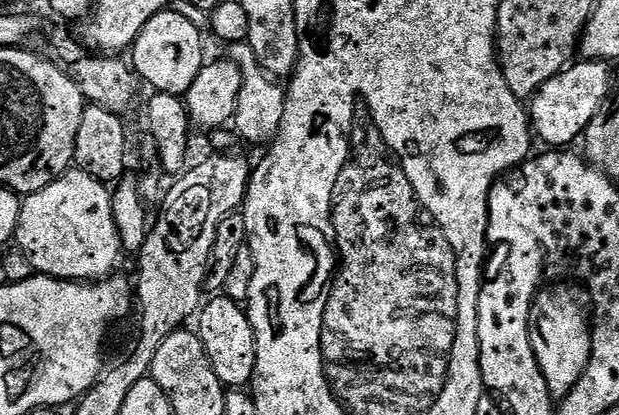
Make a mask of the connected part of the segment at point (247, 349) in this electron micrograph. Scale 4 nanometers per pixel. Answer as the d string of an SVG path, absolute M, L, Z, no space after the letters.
M214 295L198 310L197 321L196 332L208 363L212 363L212 371L216 371L216 379L230 391L249 386L256 371L256 339L249 312L230 297Z

